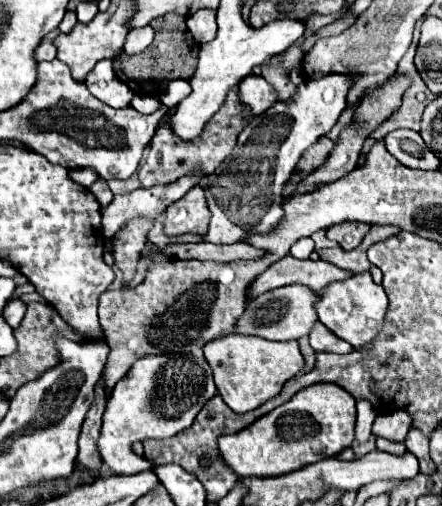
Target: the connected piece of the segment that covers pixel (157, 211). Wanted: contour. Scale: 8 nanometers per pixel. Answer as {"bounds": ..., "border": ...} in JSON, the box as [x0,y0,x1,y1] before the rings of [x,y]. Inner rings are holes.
{"bounds":[103,170,203,240],"border":[[[201,170],[187,174],[179,178],[179,182],[171,182],[171,186],[151,186],[151,188],[137,188],[131,194],[115,196],[111,206],[103,206],[103,236],[109,240],[117,234],[119,226],[123,222],[129,222],[131,218],[159,218],[167,206],[181,200],[193,186],[199,184],[203,178]]]}

